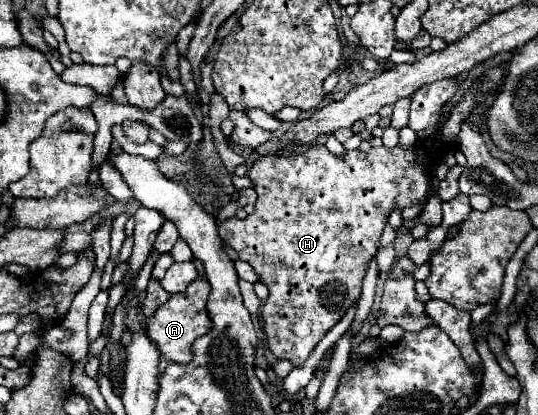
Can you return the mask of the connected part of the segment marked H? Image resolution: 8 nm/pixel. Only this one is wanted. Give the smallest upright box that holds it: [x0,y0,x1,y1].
[218,141,446,367]

